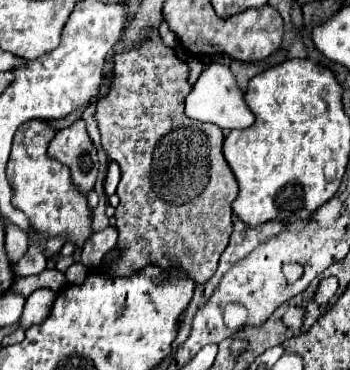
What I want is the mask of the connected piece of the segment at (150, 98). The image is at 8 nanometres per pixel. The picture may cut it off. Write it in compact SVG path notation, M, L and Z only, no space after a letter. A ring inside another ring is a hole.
M158 31L150 33L150 39L140 45L138 49L130 49L126 53L118 53L114 55L114 79L110 85L110 91L98 101L96 105L96 121L102 133L102 147L108 153L108 157L112 161L116 161L120 165L120 173L122 173L122 181L118 183L118 197L120 197L120 205L116 207L116 227L118 227L118 249L122 249L120 259L116 259L110 267L106 267L104 271L112 273L112 275L130 275L132 271L138 271L140 267L144 267L144 263L156 263L158 267L182 267L188 277L192 277L196 283L206 283L212 279L212 275L216 273L218 267L218 259L222 255L222 251L228 245L230 233L232 233L232 203L238 197L238 183L234 179L234 173L230 169L230 165L222 159L222 141L224 135L216 125L208 125L208 123L196 123L194 119L188 119L184 115L184 99L188 95L188 91L192 89L188 85L188 65L176 57L174 49L162 45Z

